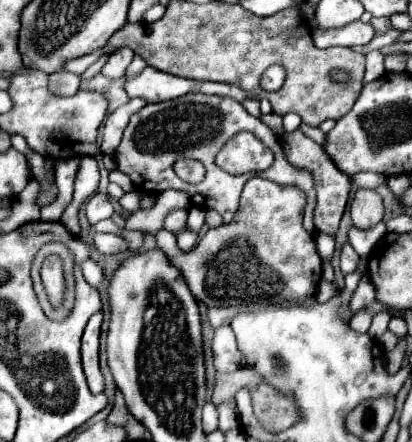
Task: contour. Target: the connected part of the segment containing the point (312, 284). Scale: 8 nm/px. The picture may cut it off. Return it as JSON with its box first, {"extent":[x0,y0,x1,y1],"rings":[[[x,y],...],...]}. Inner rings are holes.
{"extent":[154,177,322,307],"rings":[[[252,177],[242,191],[240,209],[232,223],[210,229],[202,241],[188,253],[180,251],[174,233],[160,229],[154,237],[158,247],[170,255],[172,263],[182,271],[192,295],[206,307],[228,305],[252,305],[252,303],[282,303],[282,301],[306,301],[316,293],[322,279],[322,259],[316,251],[314,237],[302,227],[302,211],[306,207],[306,195],[298,187],[278,185],[260,177]]]}

